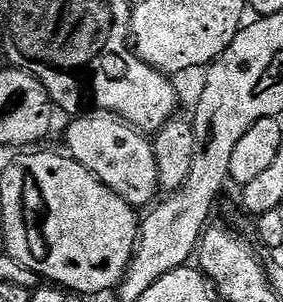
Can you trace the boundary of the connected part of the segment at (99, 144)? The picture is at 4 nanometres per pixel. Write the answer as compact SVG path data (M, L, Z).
M83 113L72 118L67 127L66 154L93 173L113 193L120 195L131 207L147 209L160 194L159 170L152 140L138 127L131 126L117 115Z

